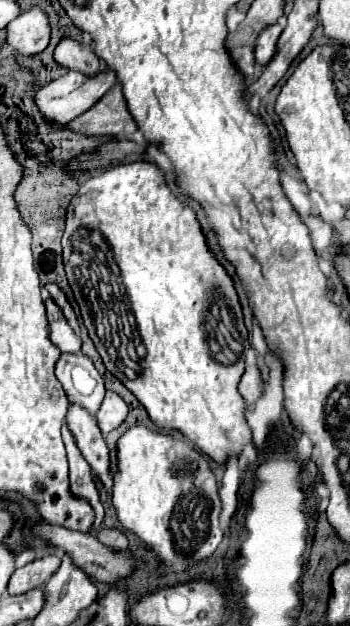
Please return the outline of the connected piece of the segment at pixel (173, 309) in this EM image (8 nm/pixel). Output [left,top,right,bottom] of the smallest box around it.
[66,162,252,464]

